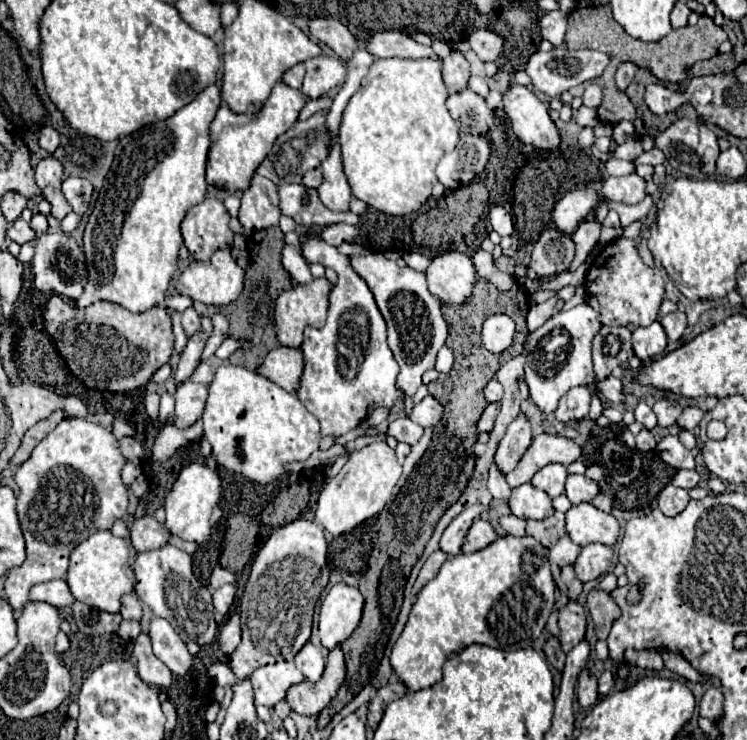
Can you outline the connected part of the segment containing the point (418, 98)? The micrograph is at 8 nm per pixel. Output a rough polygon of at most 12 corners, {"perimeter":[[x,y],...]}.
{"perimeter":[[378,58],[338,134],[352,194],[420,210],[458,144],[434,58]]}

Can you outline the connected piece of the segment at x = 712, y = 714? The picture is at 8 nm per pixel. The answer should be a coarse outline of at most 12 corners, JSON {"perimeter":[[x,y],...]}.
{"perimeter":[[708,688],[698,704],[702,718],[716,720],[722,714],[724,694]]}

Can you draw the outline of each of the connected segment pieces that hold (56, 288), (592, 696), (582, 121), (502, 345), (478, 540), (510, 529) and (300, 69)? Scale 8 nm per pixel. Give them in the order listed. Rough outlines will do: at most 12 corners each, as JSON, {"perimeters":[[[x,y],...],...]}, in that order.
{"perimeters":[[[36,232],[34,286],[76,300],[88,284],[84,248],[72,234]],[[588,670],[578,676],[576,698],[582,708],[598,700],[598,682]],[[582,106],[576,112],[580,128],[596,126],[598,114],[594,108]],[[506,314],[488,316],[482,344],[496,354],[512,346],[516,324]],[[486,520],[472,522],[462,552],[470,554],[494,542],[498,534]],[[514,514],[502,516],[500,526],[512,536],[524,536],[526,522]],[[294,64],[284,72],[282,82],[300,88],[306,74],[304,64]]]}

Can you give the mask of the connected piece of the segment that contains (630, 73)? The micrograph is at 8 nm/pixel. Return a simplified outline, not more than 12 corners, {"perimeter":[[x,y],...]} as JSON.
{"perimeter":[[626,62],[616,72],[616,84],[626,90],[636,74],[636,64]]}

